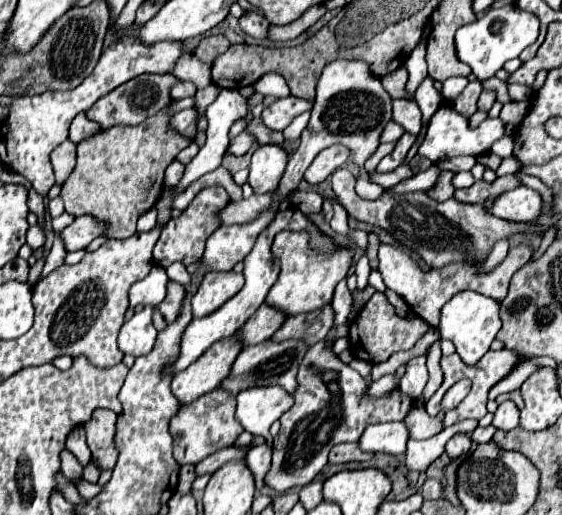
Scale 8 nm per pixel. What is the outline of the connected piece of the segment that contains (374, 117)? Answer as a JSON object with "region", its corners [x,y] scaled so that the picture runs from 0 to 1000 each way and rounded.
{"region":[[[593,118],[593,122],[585,122],[575,134],[575,146],[564,165],[564,188],[560,188],[560,200],[553,212],[553,235],[536,262],[532,289],[514,305],[507,340],[496,355],[496,371],[504,371],[504,379],[511,379],[514,371],[525,371],[532,351],[539,348],[539,336],[560,309],[560,301],[593,278],[607,278],[625,289],[628,313],[641,326],[641,340],[632,359],[633,375],[653,388],[674,384],[683,367],[660,353],[648,318],[649,309],[671,289],[674,262],[692,235],[696,235],[696,188],[681,173],[678,157],[657,142],[657,130],[649,118]]]}

